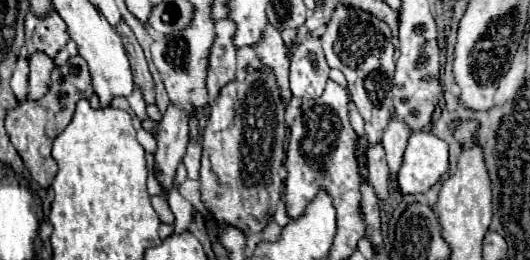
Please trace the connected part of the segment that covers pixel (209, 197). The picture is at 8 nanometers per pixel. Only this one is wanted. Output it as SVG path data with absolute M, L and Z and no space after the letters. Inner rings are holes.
M256 68L244 80L232 80L220 90L204 128L200 168L202 202L212 220L232 224L244 234L262 232L266 212L276 210L282 194L278 170L284 162L284 134L284 104L270 68Z

